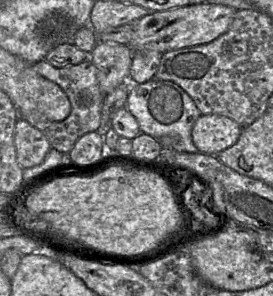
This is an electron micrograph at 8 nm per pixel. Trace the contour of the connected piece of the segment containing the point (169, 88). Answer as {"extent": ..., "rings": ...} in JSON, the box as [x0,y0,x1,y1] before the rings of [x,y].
{"extent":[125,79,202,153],"rings":[[[151,79],[131,88],[125,106],[136,118],[140,131],[155,139],[166,134],[178,134],[178,152],[199,153],[192,141],[192,127],[202,115],[189,94],[172,81]]]}

